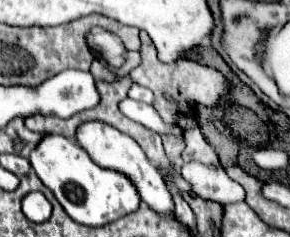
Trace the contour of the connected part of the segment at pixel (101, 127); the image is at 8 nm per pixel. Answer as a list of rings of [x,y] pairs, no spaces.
[[[89,121],[79,125],[77,129],[77,143],[89,153],[89,157],[97,163],[103,165],[103,169],[115,169],[117,173],[123,173],[137,189],[141,201],[155,211],[157,215],[173,215],[175,213],[175,205],[173,205],[173,197],[171,191],[167,189],[161,173],[157,171],[157,167],[145,157],[145,153],[141,151],[141,147],[137,145],[135,139],[131,139],[129,135],[123,135],[121,131],[117,131],[111,125],[99,123],[99,121]]]

